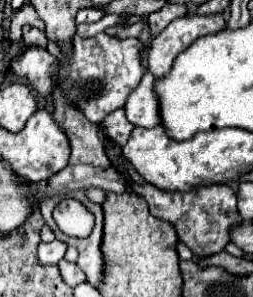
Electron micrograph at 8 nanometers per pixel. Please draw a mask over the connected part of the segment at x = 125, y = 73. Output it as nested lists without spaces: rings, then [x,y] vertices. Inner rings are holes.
[[[97,34],[97,36],[85,40],[85,38],[73,36],[73,56],[69,58],[69,64],[65,68],[61,68],[61,72],[59,72],[63,90],[69,96],[69,100],[79,102],[79,108],[83,110],[87,120],[99,124],[103,120],[103,116],[107,116],[109,112],[123,108],[129,94],[139,86],[139,80],[145,74],[145,64],[143,64],[145,56],[147,56],[147,46],[139,38],[119,40],[119,38],[111,38],[107,34]]]

